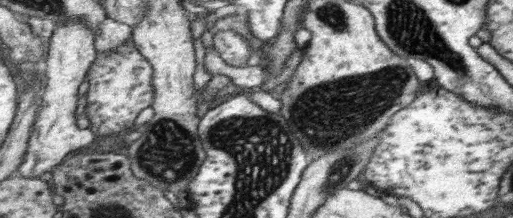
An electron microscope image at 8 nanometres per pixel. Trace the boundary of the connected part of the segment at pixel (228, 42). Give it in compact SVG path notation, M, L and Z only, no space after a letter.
M236 30L219 31L213 35L213 43L216 53L234 67L248 66L248 58L251 55L250 41L237 33Z

